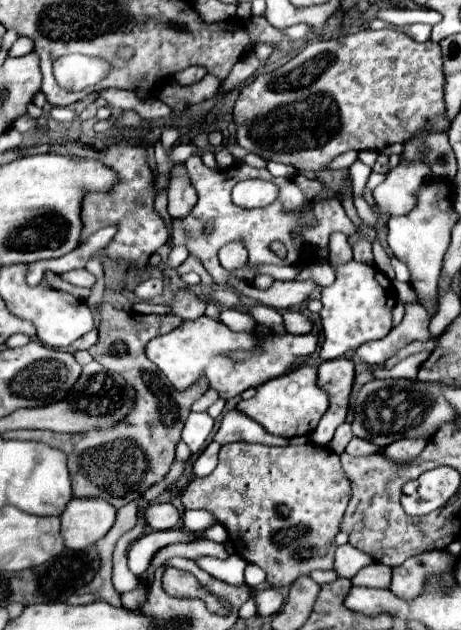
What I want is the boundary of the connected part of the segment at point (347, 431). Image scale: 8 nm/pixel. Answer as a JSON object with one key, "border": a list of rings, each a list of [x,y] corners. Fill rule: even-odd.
{"border":[[[343,422],[343,424],[335,430],[335,436],[333,436],[333,440],[331,440],[331,448],[333,448],[337,454],[341,454],[341,452],[345,450],[345,446],[349,444],[351,438],[353,438],[351,426],[349,426],[347,422]]]}

